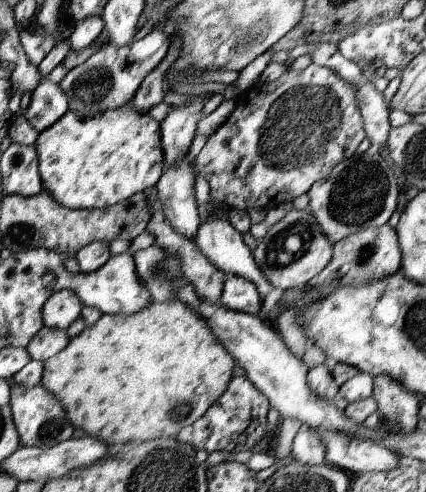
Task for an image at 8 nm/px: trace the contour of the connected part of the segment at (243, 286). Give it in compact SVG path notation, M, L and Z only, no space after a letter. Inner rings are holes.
M232 274L222 290L221 302L228 309L254 316L260 313L262 298L252 281Z

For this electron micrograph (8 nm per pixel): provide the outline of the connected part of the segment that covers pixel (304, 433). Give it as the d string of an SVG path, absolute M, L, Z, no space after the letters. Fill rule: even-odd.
M303 424L294 437L291 452L295 463L306 466L325 464L326 446L320 440L320 434L314 432L307 424Z

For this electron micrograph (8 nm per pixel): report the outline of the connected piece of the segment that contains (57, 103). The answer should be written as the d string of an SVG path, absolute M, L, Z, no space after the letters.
M44 79L38 88L31 92L30 103L25 118L39 132L50 128L69 111L70 100L62 92L59 84Z

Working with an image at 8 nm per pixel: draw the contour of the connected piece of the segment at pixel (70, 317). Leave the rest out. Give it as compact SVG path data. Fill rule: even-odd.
M56 290L42 306L42 320L46 327L66 331L81 316L82 306L72 290Z

